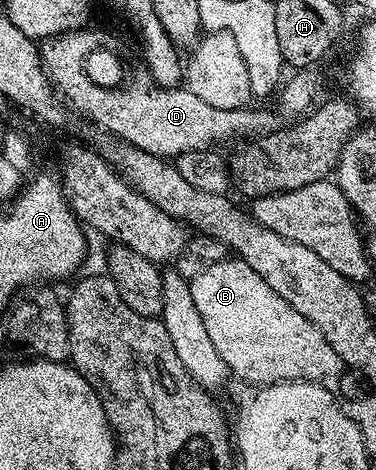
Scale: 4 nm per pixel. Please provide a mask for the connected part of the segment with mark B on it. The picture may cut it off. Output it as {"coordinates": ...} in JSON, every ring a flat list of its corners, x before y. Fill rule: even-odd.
{"coordinates":[[227,259,216,263,216,267,208,267,200,275,189,278,192,300,200,311,200,319,204,319,204,327,208,331,208,339,212,339,212,347,224,359,224,363,232,366,232,373,242,381,247,381,250,387,265,387,267,385,278,385,281,381,311,381,317,385,322,385,331,391,337,390,337,385,342,381,344,366,342,361,332,351,328,339,296,311,287,301,278,300,276,291,248,267,248,263,237,259],[234,329,255,329,258,332,258,345,238,345,234,349]]}

